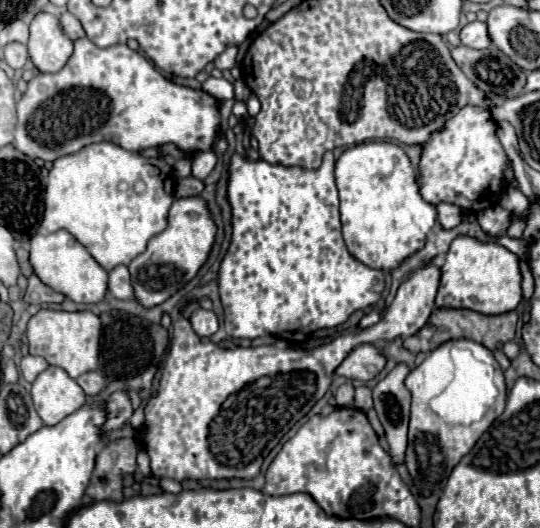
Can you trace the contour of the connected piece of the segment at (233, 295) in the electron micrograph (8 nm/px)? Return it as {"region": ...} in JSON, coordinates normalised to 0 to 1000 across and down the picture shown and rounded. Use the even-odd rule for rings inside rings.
{"region":[[[606,288],[598,311],[591,322],[583,326],[569,326],[561,318],[524,318],[524,314],[506,314],[494,311],[487,303],[476,307],[461,307],[443,292],[431,292],[428,299],[428,333],[424,333],[424,383],[431,394],[431,455],[428,466],[420,473],[420,485],[409,496],[409,511],[406,511],[406,557],[409,557],[409,576],[413,576],[413,595],[417,595],[417,625],[424,636],[431,640],[480,640],[480,636],[517,636],[528,644],[557,644],[561,636],[569,636],[572,629],[583,629],[591,621],[617,621],[635,614],[657,587],[676,587],[683,580],[691,580],[709,545],[713,545],[713,530],[709,530],[709,515],[706,511],[691,511],[676,500],[669,500],[665,492],[657,492],[635,458],[635,447],[628,439],[628,375],[624,375],[624,352],[617,341],[617,314],[620,314],[620,299],[613,288]]]}

